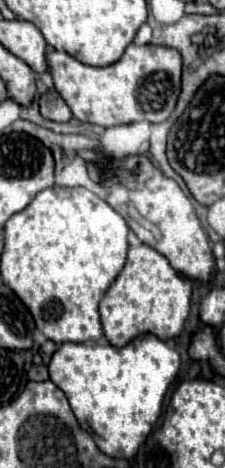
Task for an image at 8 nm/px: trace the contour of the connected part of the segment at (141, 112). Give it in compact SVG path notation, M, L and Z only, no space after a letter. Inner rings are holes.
M130 43L120 61L108 67L84 65L68 53L48 47L48 63L56 91L62 95L74 117L100 127L126 125L134 121L162 123L172 115L180 95L182 59L172 47Z

